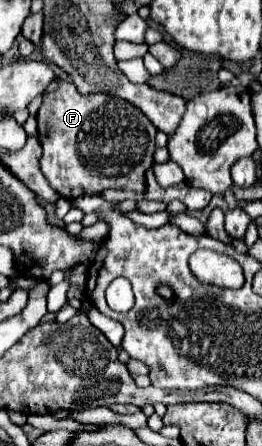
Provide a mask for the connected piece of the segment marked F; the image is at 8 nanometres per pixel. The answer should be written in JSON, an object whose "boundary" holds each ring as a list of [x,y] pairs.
{"boundary":[[[61,80],[57,90],[43,94],[35,118],[43,144],[41,170],[59,196],[75,200],[107,188],[145,190],[145,170],[153,166],[157,128],[133,104],[107,94],[81,96],[71,82]]]}

